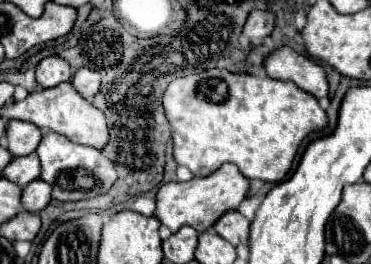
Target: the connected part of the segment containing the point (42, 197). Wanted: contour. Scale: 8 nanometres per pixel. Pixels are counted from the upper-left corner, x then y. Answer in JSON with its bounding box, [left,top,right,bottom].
[21,179,51,213]

